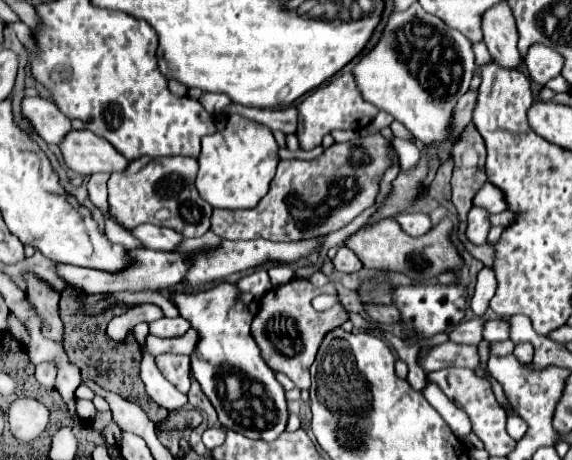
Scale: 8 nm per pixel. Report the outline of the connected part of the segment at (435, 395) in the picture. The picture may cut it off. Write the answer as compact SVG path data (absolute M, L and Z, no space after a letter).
M427 379L423 395L437 409L437 413L445 419L445 423L451 427L451 431L459 439L463 439L471 431L471 423L469 423L469 417L465 415L465 411L461 411L451 399L447 399L447 395L441 393L441 389L437 387L437 383L433 383L433 381Z

